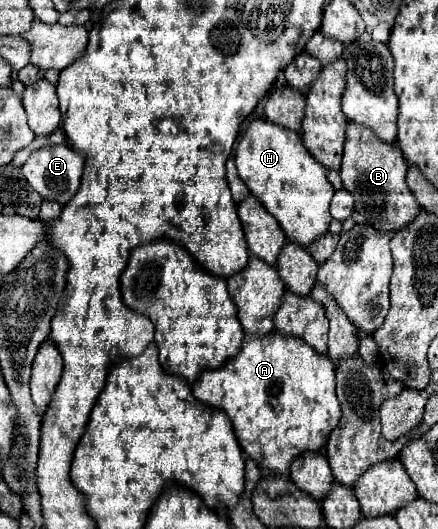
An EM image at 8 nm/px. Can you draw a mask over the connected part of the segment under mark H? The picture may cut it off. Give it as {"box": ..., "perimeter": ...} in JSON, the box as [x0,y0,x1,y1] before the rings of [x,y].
{"box":[234,118,334,248],"perimeter":[[[262,118],[254,120],[238,142],[234,158],[240,180],[248,186],[250,194],[256,196],[278,220],[290,242],[308,248],[312,240],[328,232],[332,220],[330,200],[334,196],[334,188],[326,178],[328,170],[310,156],[298,132],[270,124]]]}

